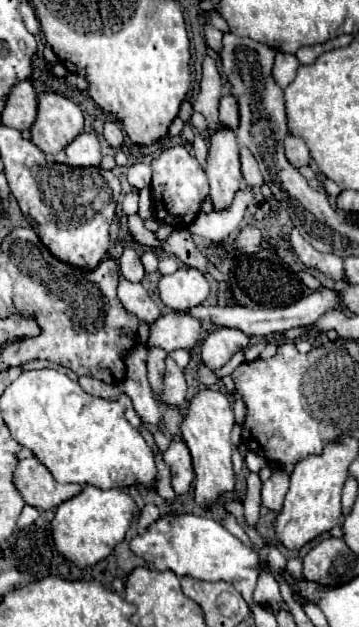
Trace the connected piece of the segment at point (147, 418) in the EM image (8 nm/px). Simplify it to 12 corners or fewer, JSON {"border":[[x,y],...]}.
{"border":[[131,348],[119,390],[145,424],[161,422],[147,380],[147,348]]}

